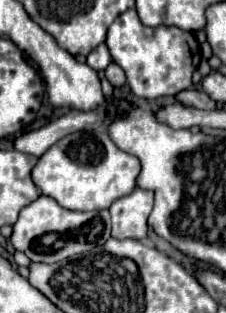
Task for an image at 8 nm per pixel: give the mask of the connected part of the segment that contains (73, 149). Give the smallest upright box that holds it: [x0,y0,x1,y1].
[32,129,138,211]

